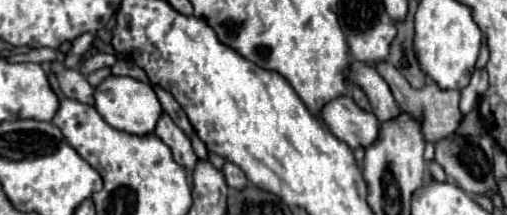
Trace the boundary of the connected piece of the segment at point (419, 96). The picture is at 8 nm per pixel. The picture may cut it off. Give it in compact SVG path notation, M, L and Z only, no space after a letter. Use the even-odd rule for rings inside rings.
M382 62L382 66L378 66L378 74L388 82L398 106L408 112L416 122L420 122L422 126L422 134L426 142L440 142L444 138L448 138L462 122L462 114L458 110L458 102L460 102L460 92L458 90L440 90L434 82L428 82L422 90L416 90L408 84L408 80L400 74L398 68L394 68L388 62Z

